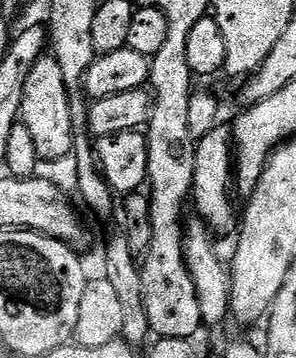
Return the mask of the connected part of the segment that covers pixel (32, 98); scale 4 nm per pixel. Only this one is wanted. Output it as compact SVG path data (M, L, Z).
M51 55L40 57L30 71L24 84L24 94L20 104L20 121L34 139L41 162L60 161L72 153L72 120L70 119L70 99L66 91L66 79L62 79L62 67Z

